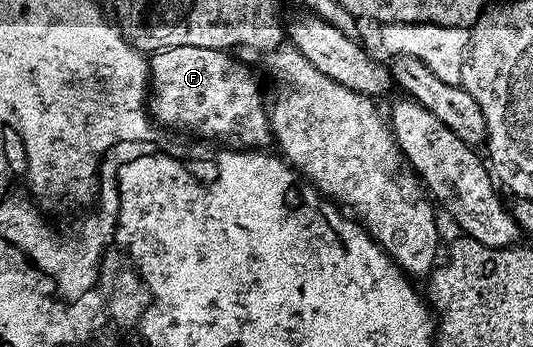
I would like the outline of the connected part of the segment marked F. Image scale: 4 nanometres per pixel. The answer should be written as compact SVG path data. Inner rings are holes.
M190 46L156 51L148 59L150 115L170 131L186 130L201 138L218 138L221 144L233 148L268 147L271 131L266 95L265 98L261 95L261 82L253 75L252 68L233 56L223 50Z

